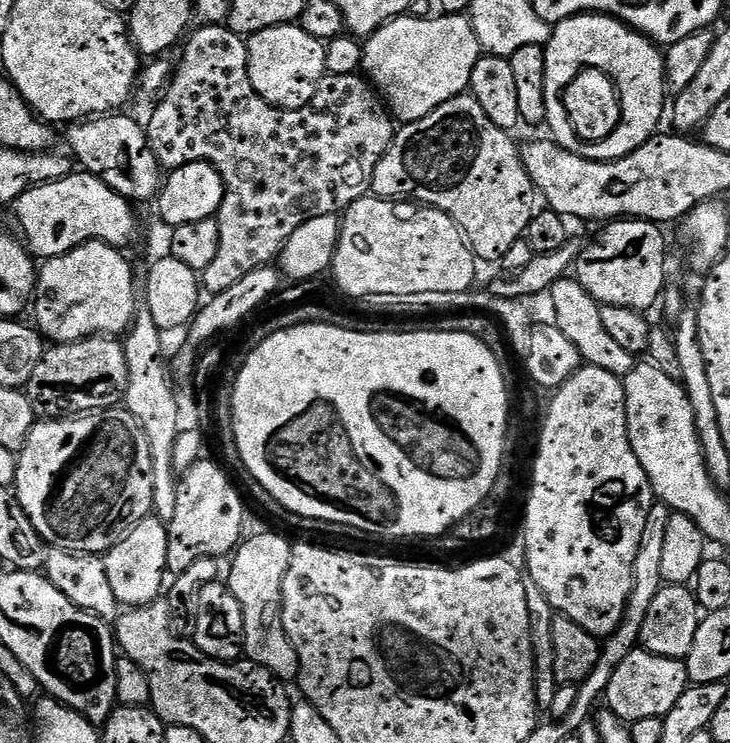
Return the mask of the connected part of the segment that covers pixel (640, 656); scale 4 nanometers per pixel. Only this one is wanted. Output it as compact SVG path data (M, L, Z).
M637 650L626 654L626 658L622 658L622 662L618 664L614 678L610 678L610 686L604 692L604 700L607 711L625 722L638 718L663 718L670 710L674 710L674 702L678 702L678 698L682 698L689 687L684 661Z

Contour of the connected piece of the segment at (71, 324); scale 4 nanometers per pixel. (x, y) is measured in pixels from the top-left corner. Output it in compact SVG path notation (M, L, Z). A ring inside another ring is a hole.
M91 240L64 256L43 261L34 293L34 324L40 335L56 344L72 344L89 336L116 338L127 333L138 311L138 284L136 288L132 268L124 255L121 249Z

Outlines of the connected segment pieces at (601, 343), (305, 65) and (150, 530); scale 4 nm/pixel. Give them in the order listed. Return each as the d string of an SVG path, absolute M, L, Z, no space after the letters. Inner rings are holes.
M565 278L554 282L550 289L551 296L552 312L556 315L554 323L562 330L562 334L566 334L566 338L570 338L570 342L574 342L581 361L598 370L610 370L610 374L621 378L629 376L638 363L637 357L622 350L622 346L618 346L618 342L614 342L610 334L606 334L606 326L602 323L600 313L602 305L580 285L579 280Z
M299 23L270 26L270 30L262 30L258 34L247 37L248 73L254 90L267 104L275 108L305 108L312 101L321 80L326 75L326 44L325 41L306 34Z
M149 515L134 527L103 557L106 578L123 607L144 607L159 599L167 573L168 529L160 517Z

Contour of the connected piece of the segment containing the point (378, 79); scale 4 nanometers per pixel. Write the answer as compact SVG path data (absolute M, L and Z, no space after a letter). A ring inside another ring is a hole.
M405 14L396 17L389 24L383 24L380 29L375 32L373 36L367 37L364 44L364 56L363 56L363 73L367 76L373 88L380 93L387 109L392 113L393 117L397 121L403 122L404 124L412 124L416 120L426 118L426 114L430 114L434 110L438 110L438 106L442 106L446 102L450 102L456 96L465 95L469 91L468 83L470 78L474 74L474 66L479 62L482 55L482 49L478 38L474 34L472 29L471 19L464 14L440 14L437 15L437 20L419 20L418 17L412 16L413 14Z

